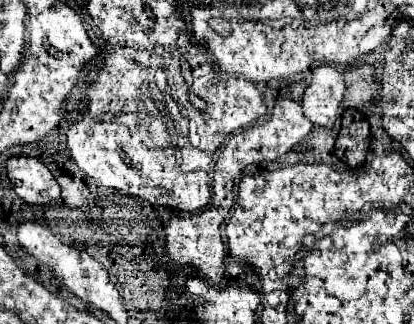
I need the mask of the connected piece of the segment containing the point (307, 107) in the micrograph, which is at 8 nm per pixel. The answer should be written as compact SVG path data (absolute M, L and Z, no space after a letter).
M319 66L313 70L313 78L305 88L301 100L303 114L315 124L331 128L335 124L337 106L343 98L345 82L343 76L331 66Z

